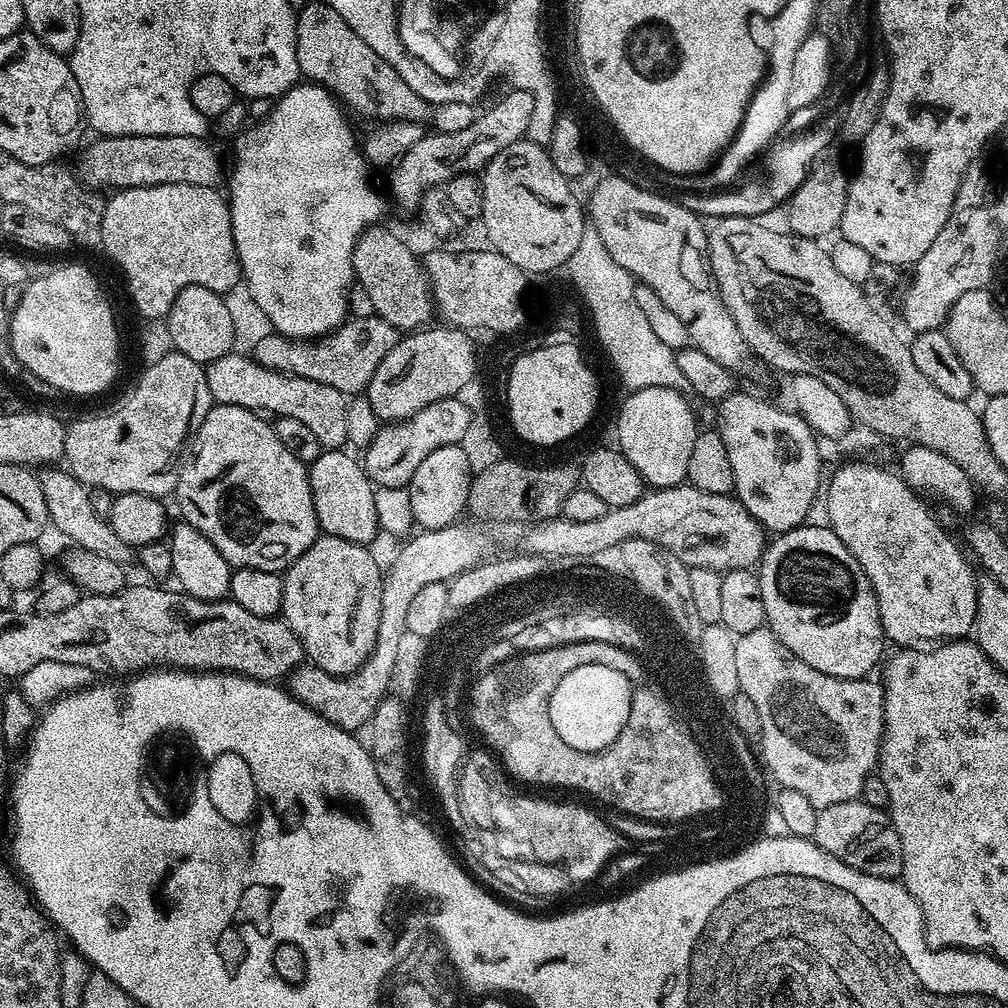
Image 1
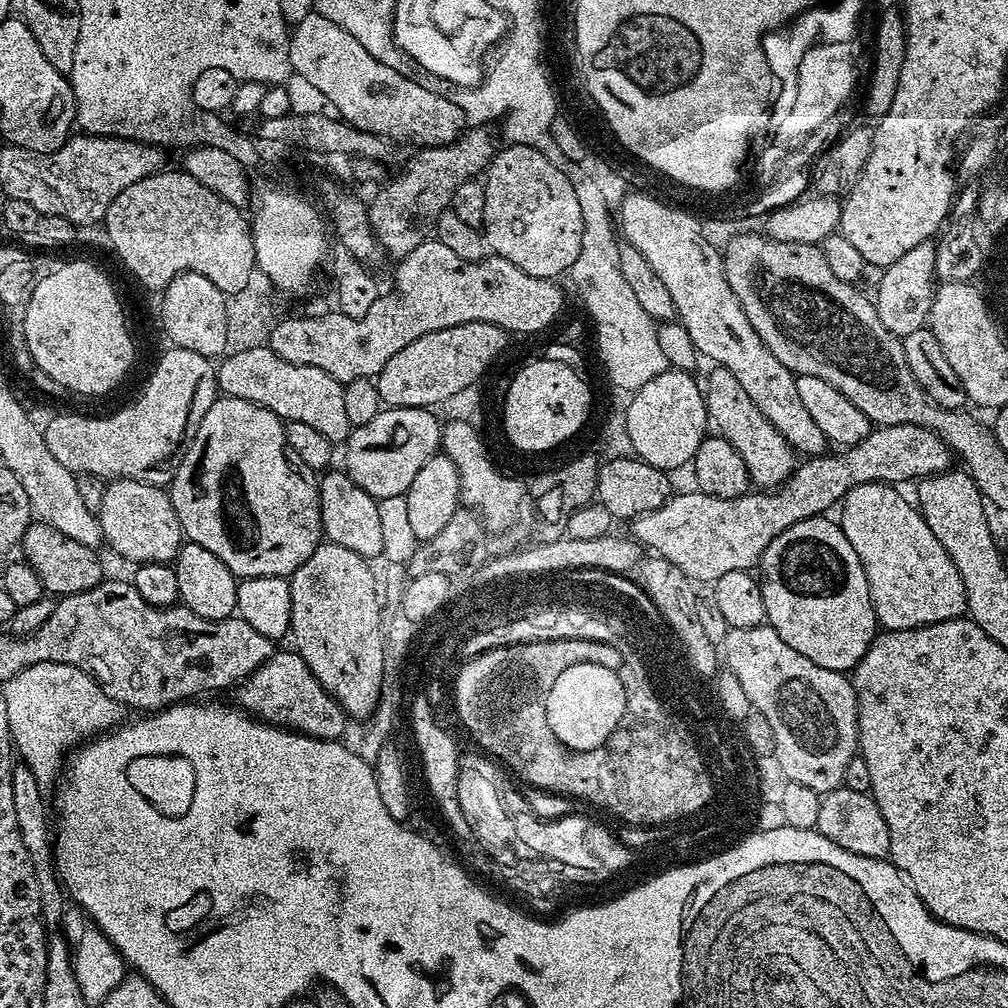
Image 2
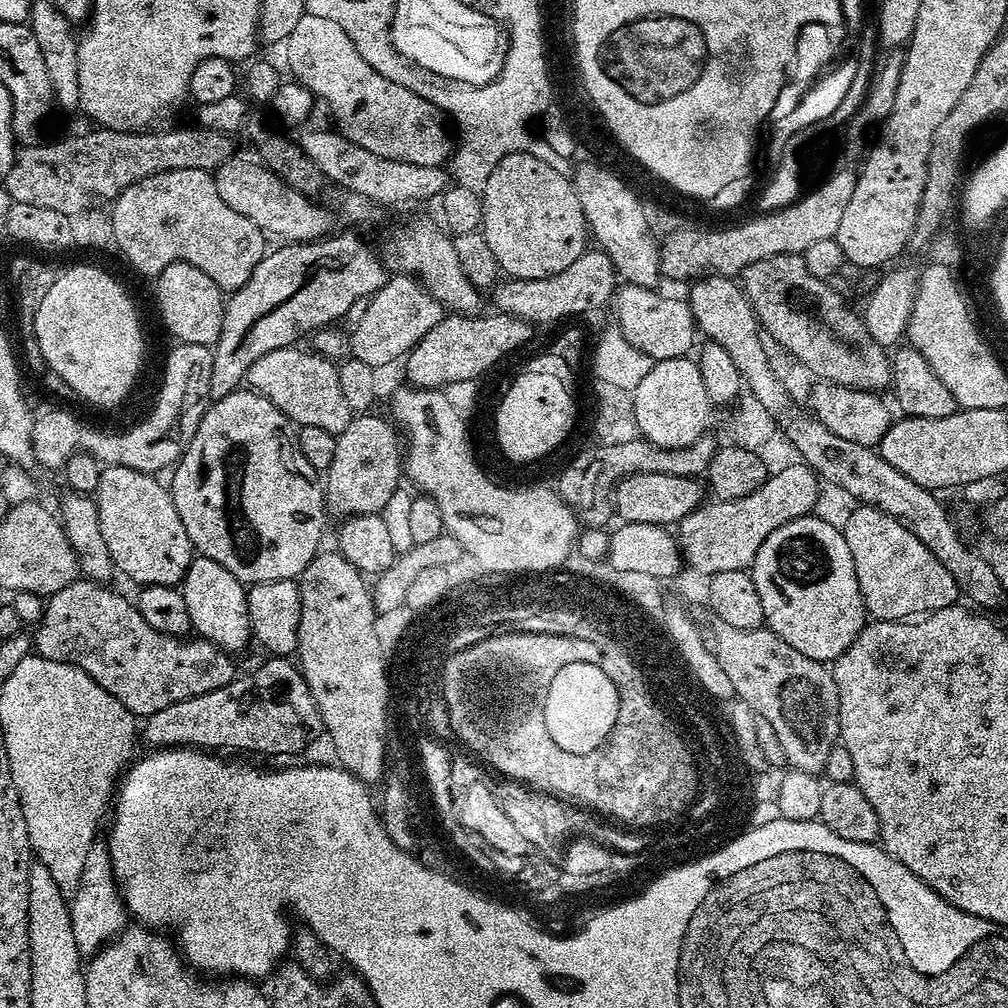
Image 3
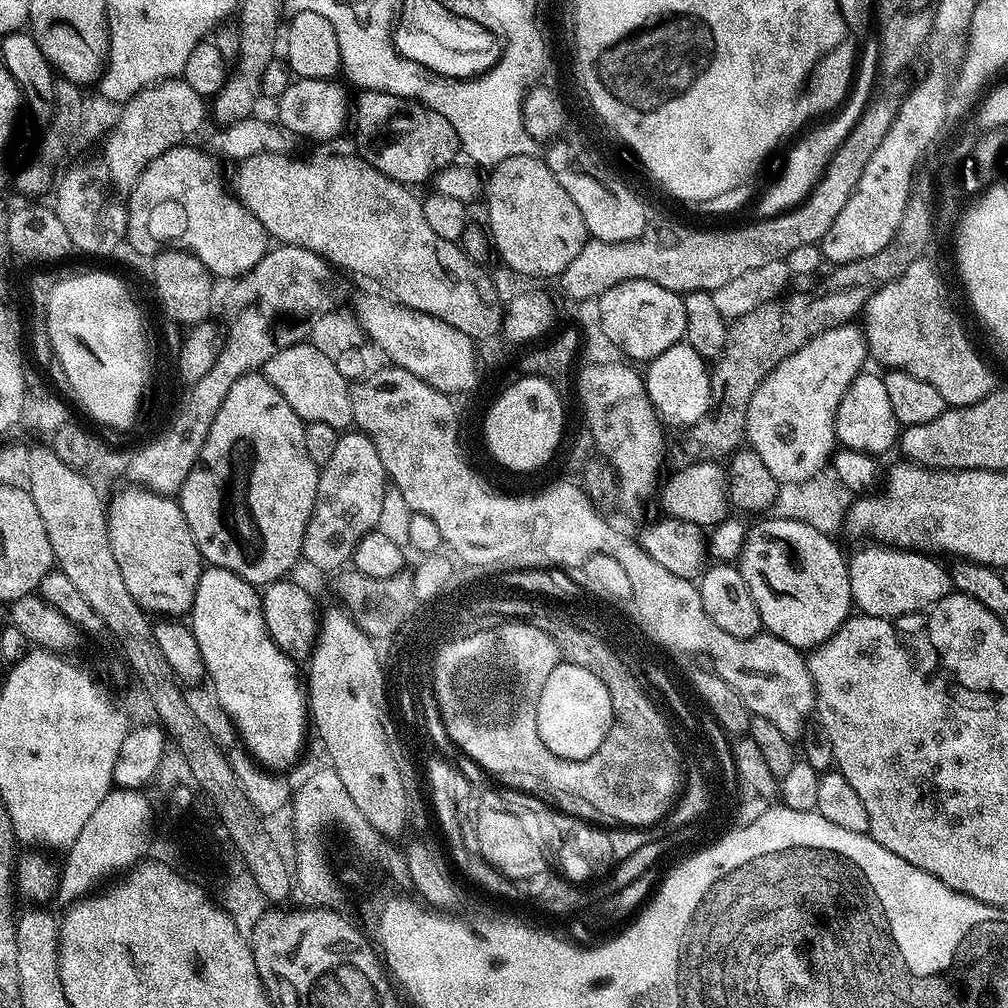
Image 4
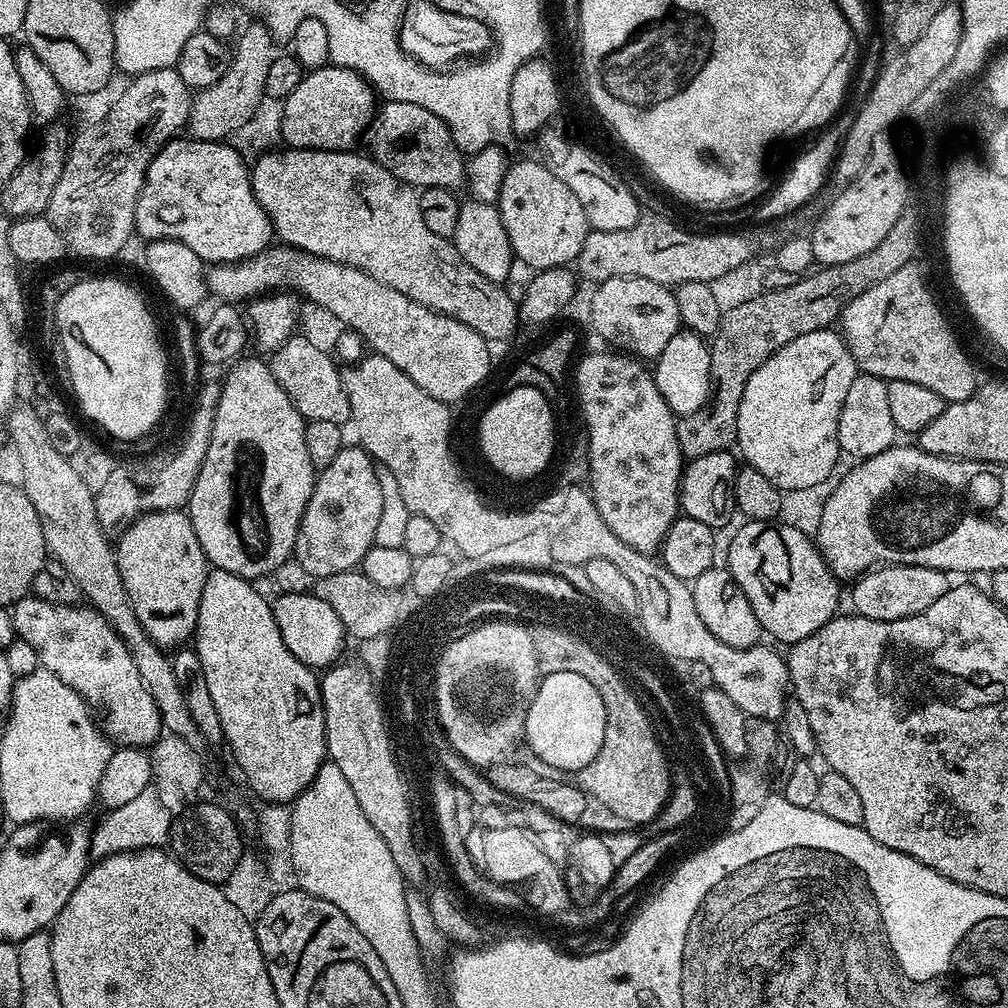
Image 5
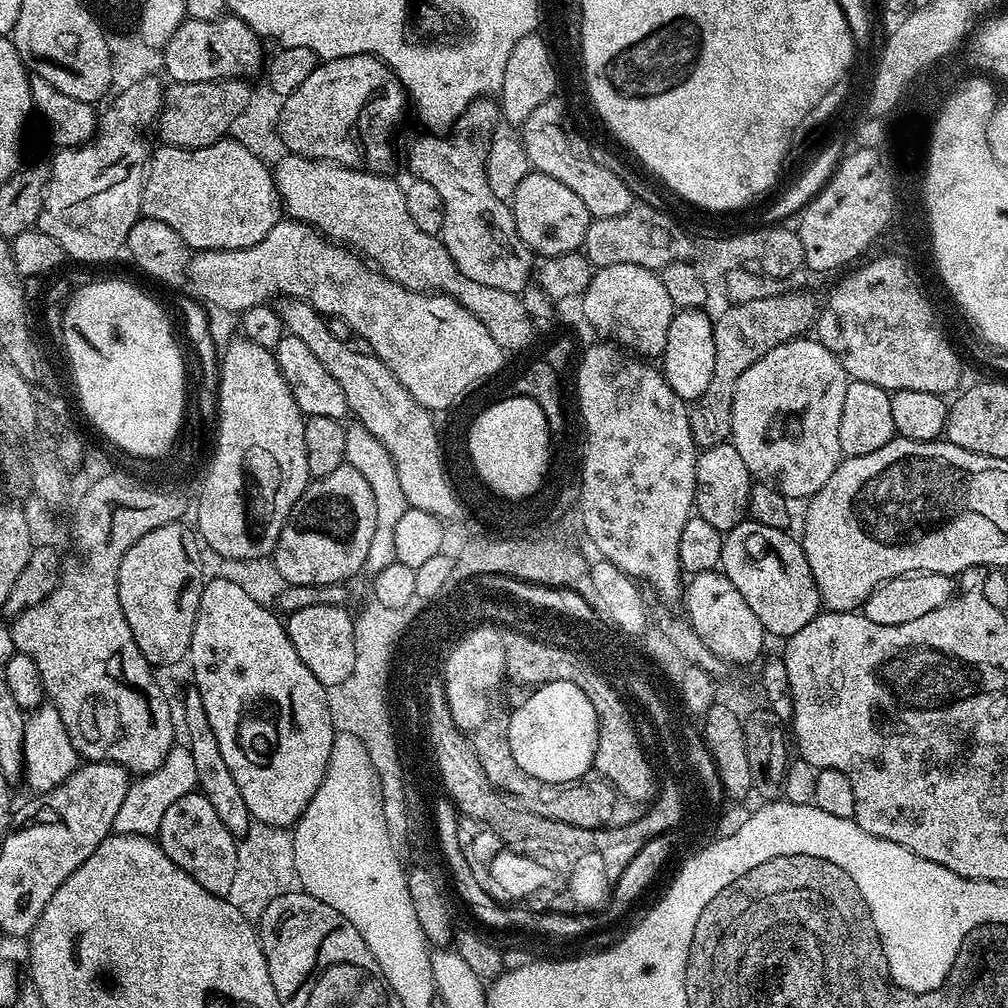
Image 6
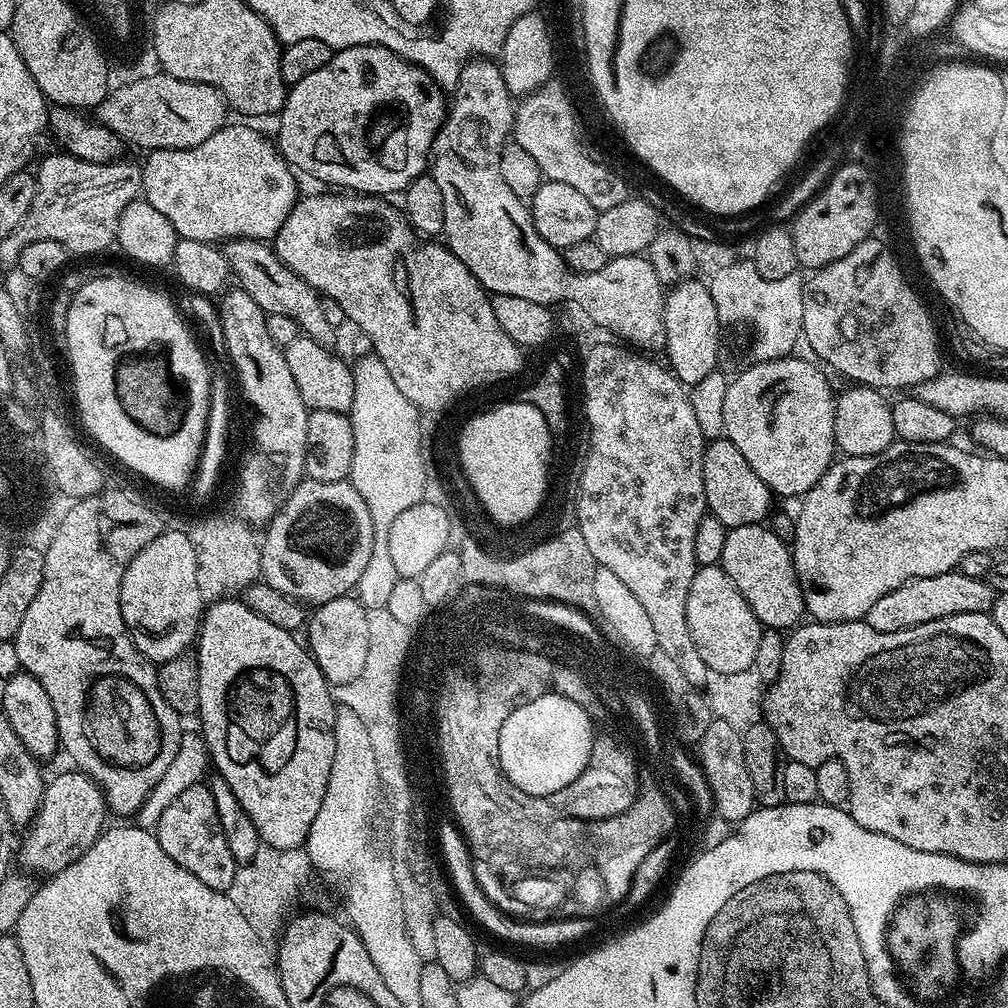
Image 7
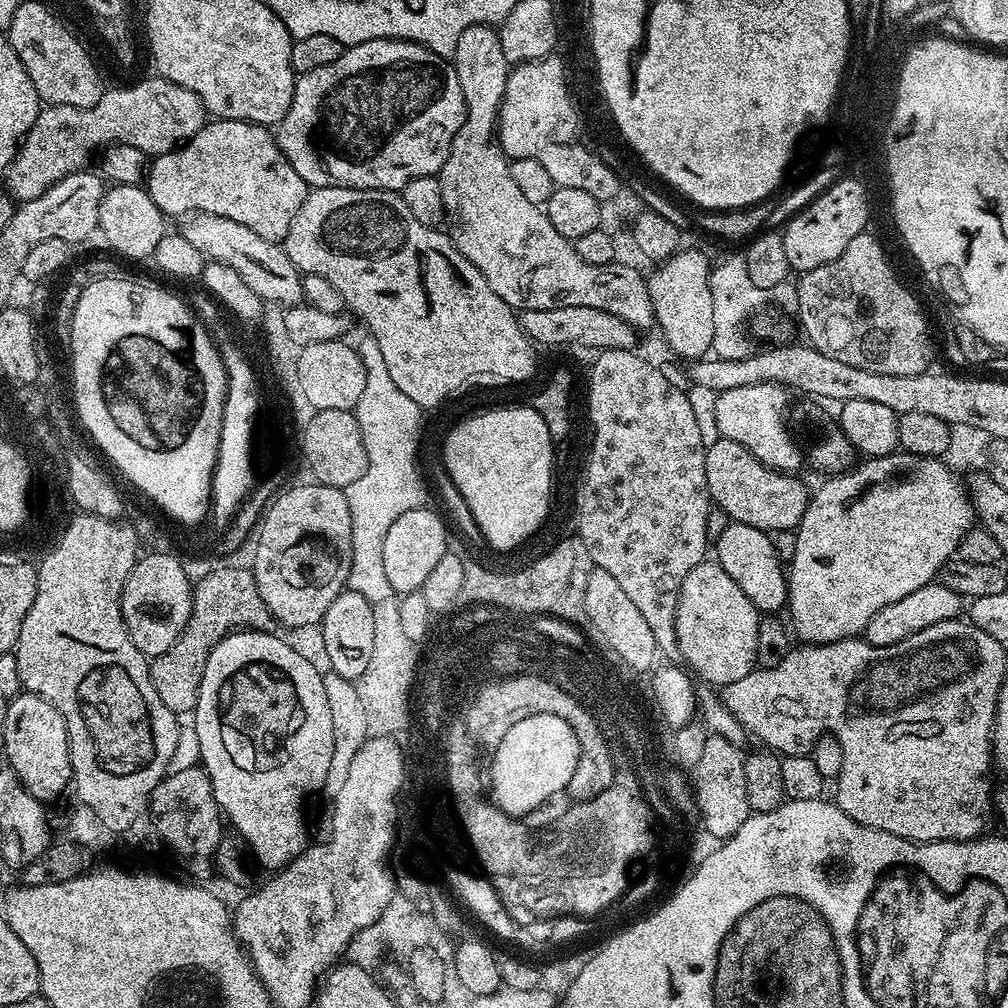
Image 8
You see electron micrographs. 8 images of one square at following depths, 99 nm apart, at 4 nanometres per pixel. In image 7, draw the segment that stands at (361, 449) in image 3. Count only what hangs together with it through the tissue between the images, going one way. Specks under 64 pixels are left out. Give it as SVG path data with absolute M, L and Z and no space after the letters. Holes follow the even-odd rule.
M307 478L284 500L262 532L261 570L263 583L282 590L290 598L305 606L319 606L339 596L349 595L362 578L374 550L374 522L370 522L370 510L348 480L318 482Z

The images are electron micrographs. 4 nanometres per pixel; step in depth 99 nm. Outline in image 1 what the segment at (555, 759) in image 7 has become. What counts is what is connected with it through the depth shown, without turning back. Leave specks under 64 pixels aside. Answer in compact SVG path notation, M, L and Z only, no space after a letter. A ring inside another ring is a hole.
M578 666L558 682L554 694L548 700L548 717L550 722L554 722L554 730L562 738L562 742L566 742L569 748L579 752L600 752L614 743L622 732L631 712L633 691L633 681L625 678L618 670L610 670L610 666Z

